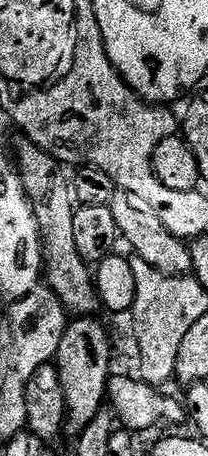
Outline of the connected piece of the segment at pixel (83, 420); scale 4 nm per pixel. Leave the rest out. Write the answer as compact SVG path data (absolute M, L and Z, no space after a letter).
M78 316L67 325L60 340L56 365L60 384L64 388L66 416L69 429L80 432L98 415L107 401L106 383L112 377L110 370L110 338L94 316Z

